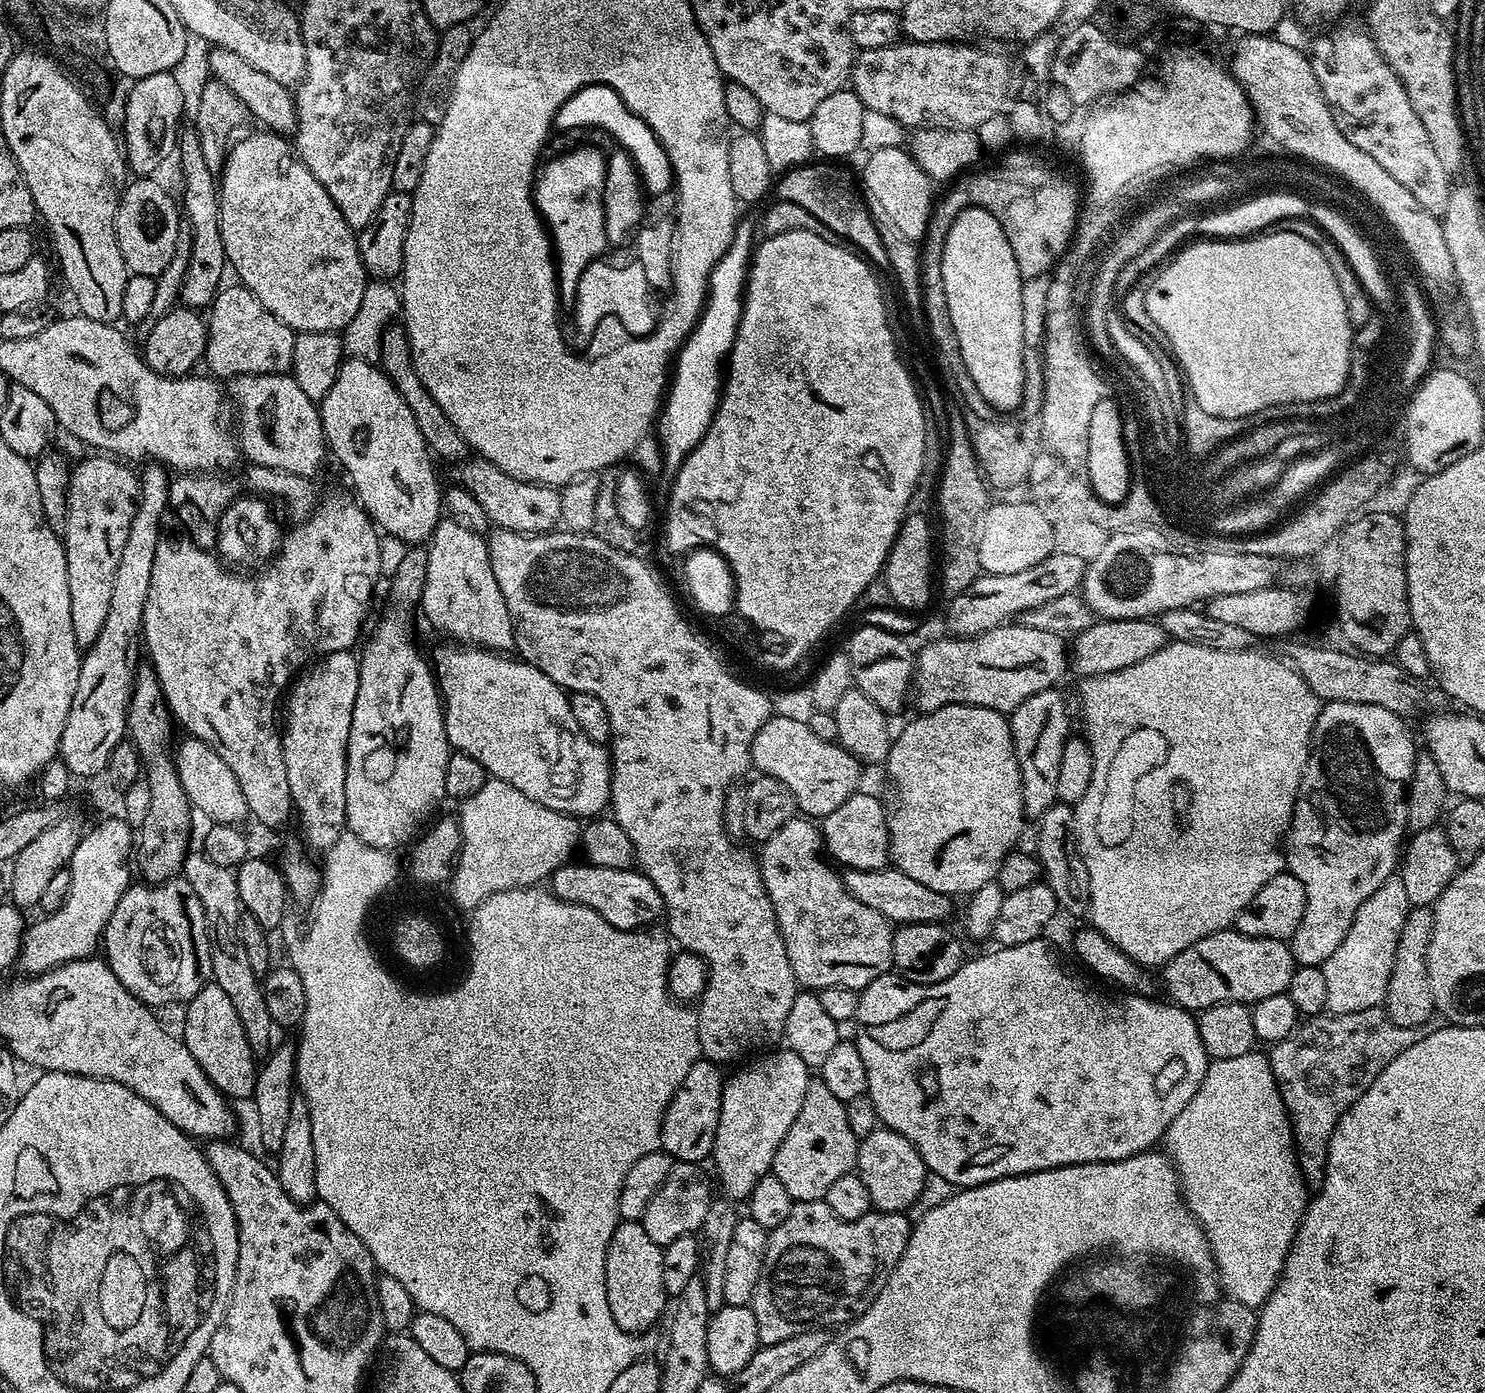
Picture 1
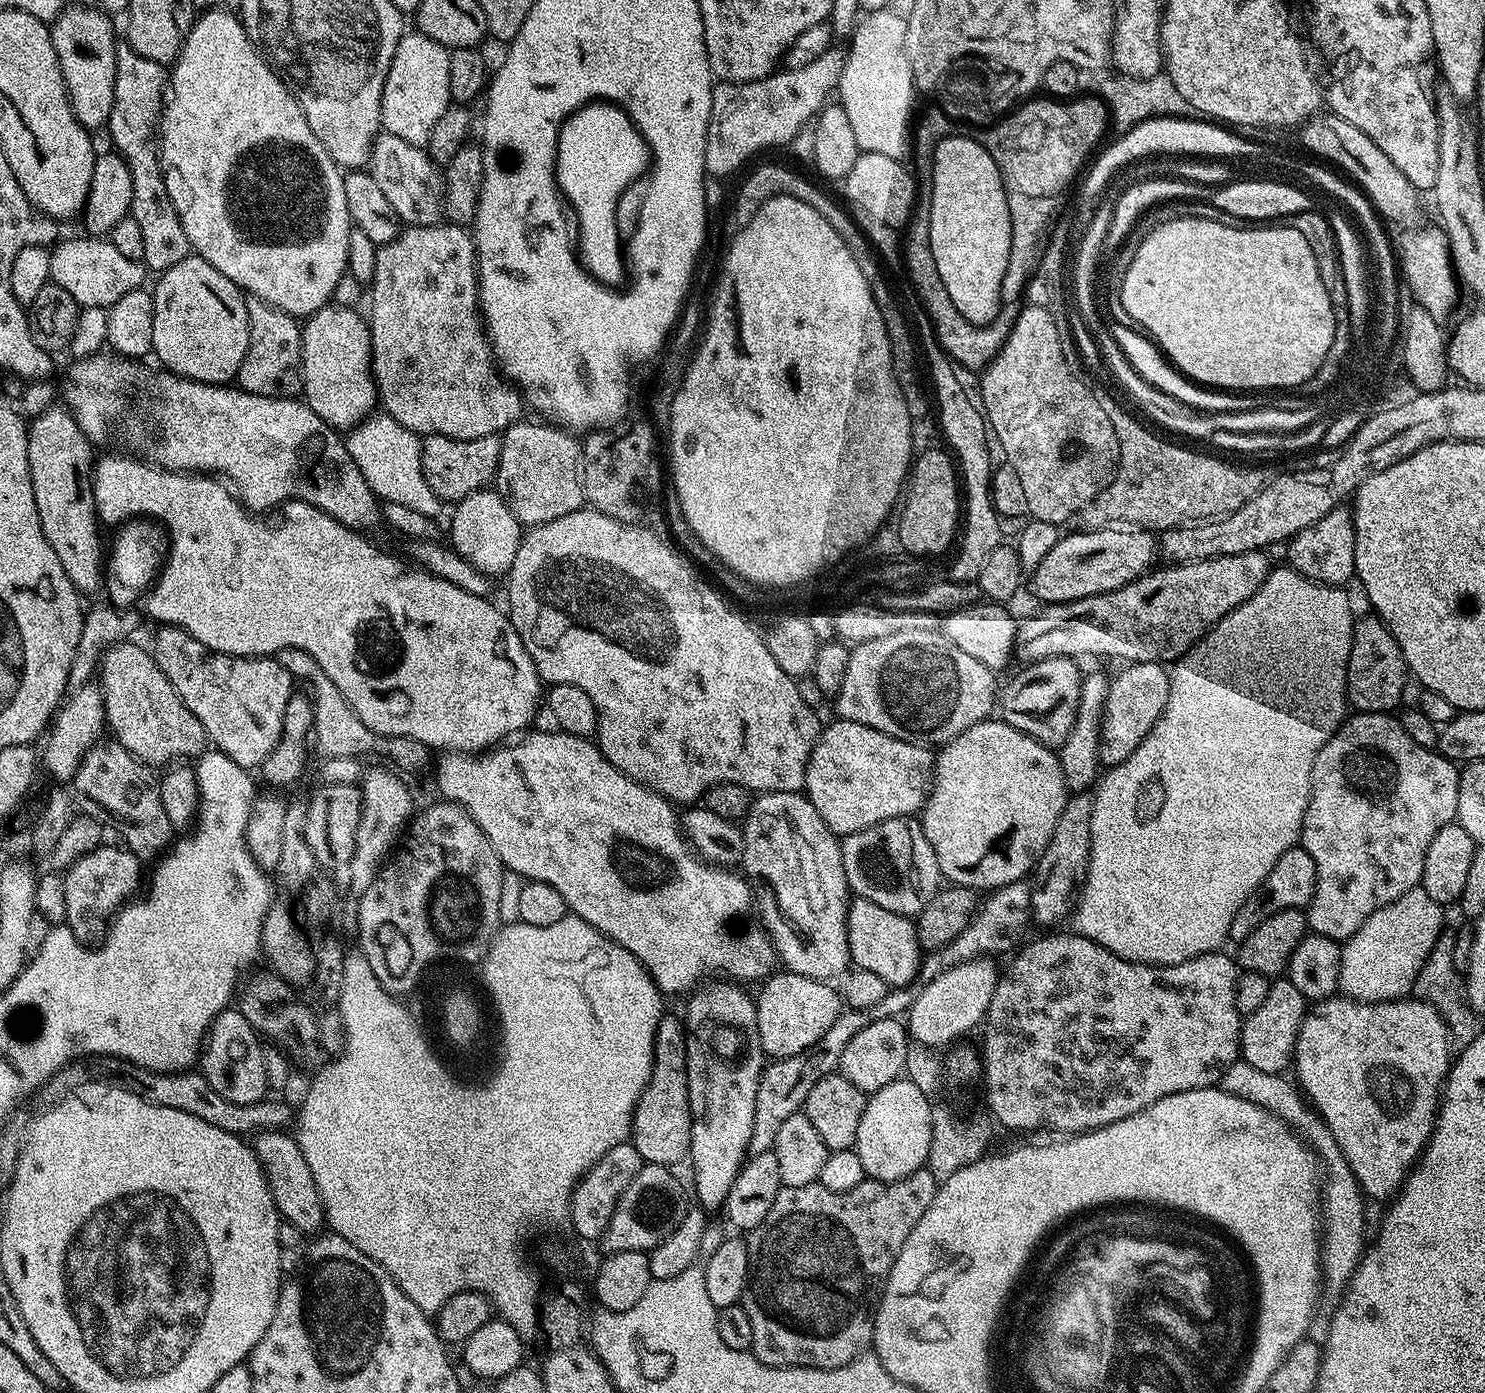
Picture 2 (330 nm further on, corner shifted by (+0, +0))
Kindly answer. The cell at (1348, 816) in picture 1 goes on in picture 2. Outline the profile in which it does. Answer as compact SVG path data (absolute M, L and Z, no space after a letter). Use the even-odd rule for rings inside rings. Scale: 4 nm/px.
M1356 712L1349 715L1339 730L1318 750L1318 758L1314 758L1312 777L1310 778L1310 798L1304 815L1304 825L1300 831L1300 844L1314 858L1316 867L1316 889L1314 898L1306 909L1309 929L1315 935L1325 936L1337 942L1345 942L1350 939L1360 926L1375 911L1382 910L1388 903L1402 898L1404 894L1417 887L1422 878L1422 866L1426 862L1426 850L1430 850L1430 842L1434 842L1434 834L1442 830L1442 826L1453 823L1456 820L1458 810L1458 786L1460 785L1461 769L1453 761L1440 755L1439 751L1418 746L1406 730L1402 730L1399 719L1387 712Z

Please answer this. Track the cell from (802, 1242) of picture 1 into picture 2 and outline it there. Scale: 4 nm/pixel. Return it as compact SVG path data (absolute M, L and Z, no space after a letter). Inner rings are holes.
M925 1167L917 1172L911 1172L905 1180L873 1180L865 1178L854 1190L835 1192L826 1190L819 1182L793 1188L781 1187L778 1198L774 1198L774 1206L770 1206L770 1214L758 1226L755 1233L747 1237L748 1246L748 1286L744 1290L742 1307L750 1318L750 1327L754 1330L754 1342L751 1346L752 1355L771 1368L844 1368L850 1361L865 1355L872 1348L872 1335L876 1321L876 1306L880 1302L880 1295L884 1293L884 1283L888 1280L890 1270L898 1258L898 1250L902 1250L902 1242L918 1226L918 1218L926 1214L926 1206L934 1202L934 1194L938 1182L932 1171Z

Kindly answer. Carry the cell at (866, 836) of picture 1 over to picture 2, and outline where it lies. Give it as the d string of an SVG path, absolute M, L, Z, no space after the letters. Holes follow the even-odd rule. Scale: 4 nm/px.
M912 816L890 818L840 840L842 866L849 889L856 896L878 902L882 910L915 917L942 887L934 846L924 833L923 823Z

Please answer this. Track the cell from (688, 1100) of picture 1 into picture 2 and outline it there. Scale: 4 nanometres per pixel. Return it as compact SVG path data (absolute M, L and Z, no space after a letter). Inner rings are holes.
M671 1014L661 1016L654 1038L654 1062L650 1082L636 1103L630 1140L647 1163L676 1166L687 1157L690 1146L690 1102L686 1090L686 1024Z

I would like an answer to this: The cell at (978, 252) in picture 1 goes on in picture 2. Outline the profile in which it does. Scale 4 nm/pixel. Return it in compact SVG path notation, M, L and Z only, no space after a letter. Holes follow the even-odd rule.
M953 134L942 138L936 143L934 156L930 206L930 250L934 254L934 266L938 266L938 278L942 278L946 294L950 294L961 314L972 324L989 324L1000 312L1000 291L1010 258L1010 206L1006 202L1002 174L975 135Z

